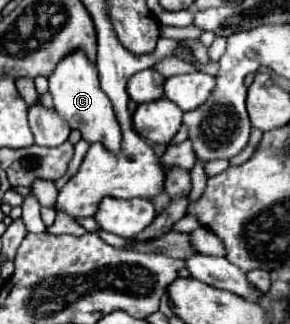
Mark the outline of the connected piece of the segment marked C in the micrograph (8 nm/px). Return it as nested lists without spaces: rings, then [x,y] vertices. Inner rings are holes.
[[[83,50],[69,52],[57,62],[55,70],[49,74],[49,92],[53,94],[55,110],[69,122],[71,128],[81,130],[87,142],[103,142],[113,152],[119,148],[121,142],[119,122],[115,118],[109,98],[99,86],[97,64],[91,62]]]

